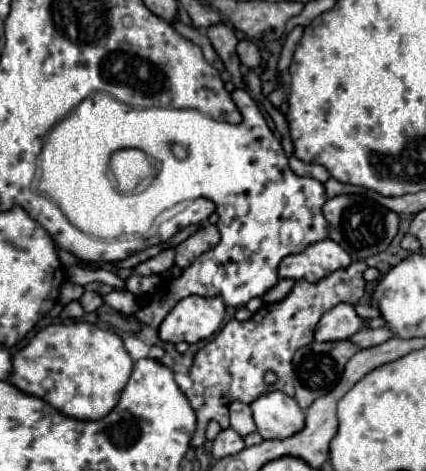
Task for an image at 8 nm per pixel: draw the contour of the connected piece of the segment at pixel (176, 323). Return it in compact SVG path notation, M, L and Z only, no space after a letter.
M184 297L162 321L158 333L168 343L198 343L212 337L224 319L226 307L220 297Z

